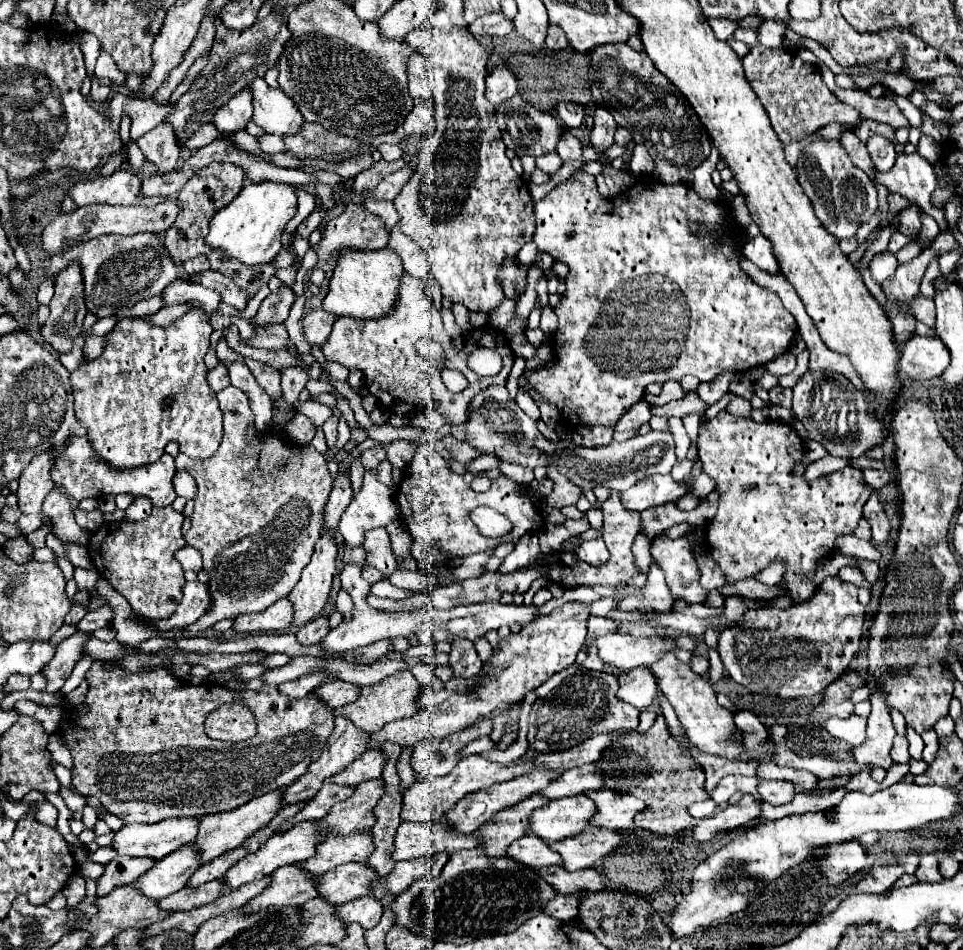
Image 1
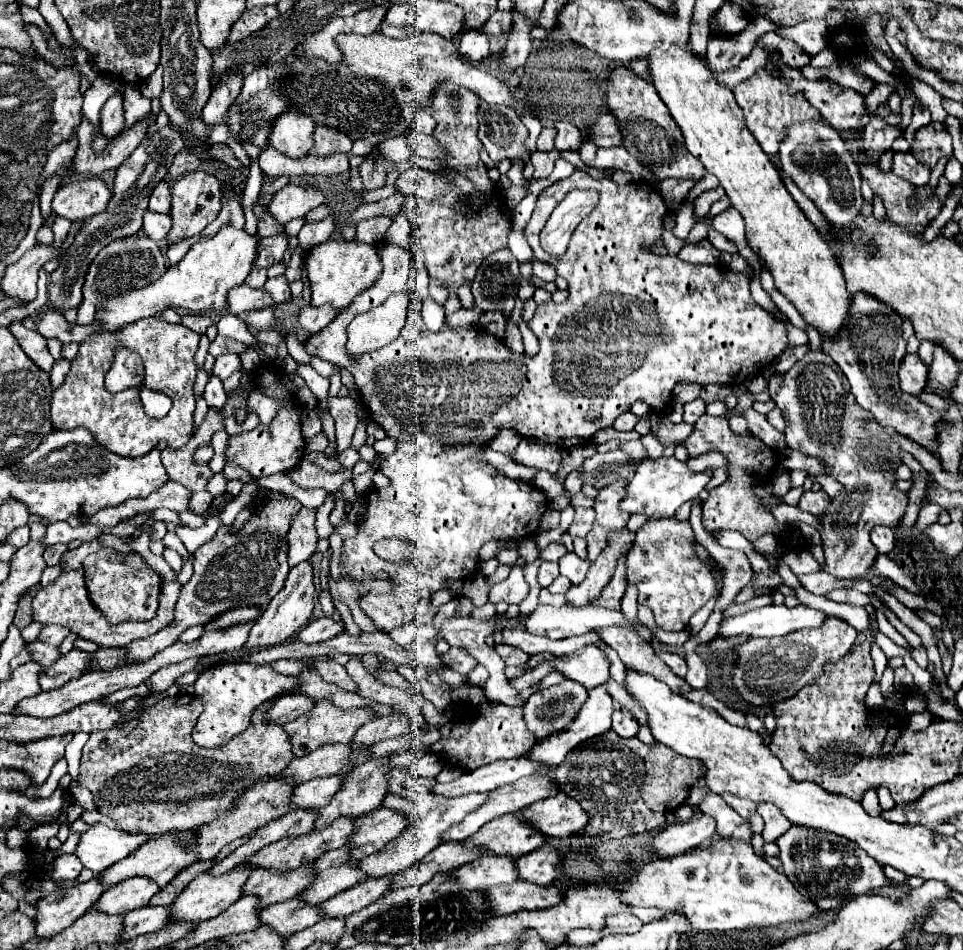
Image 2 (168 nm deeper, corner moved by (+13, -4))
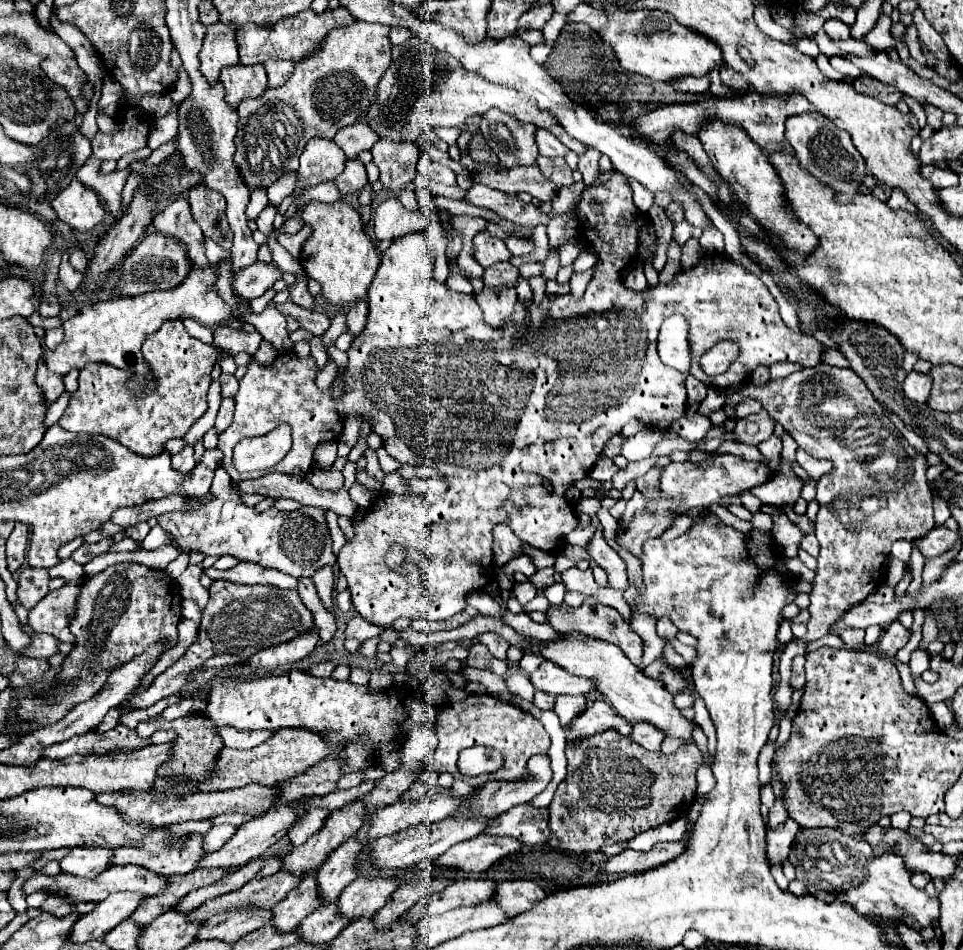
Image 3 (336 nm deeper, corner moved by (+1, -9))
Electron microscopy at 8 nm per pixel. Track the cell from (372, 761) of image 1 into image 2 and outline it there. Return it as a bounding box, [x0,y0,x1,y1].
[289,777,343,809]

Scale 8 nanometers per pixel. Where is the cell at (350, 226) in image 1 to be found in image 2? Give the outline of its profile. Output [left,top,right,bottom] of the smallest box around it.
[357,215,393,245]

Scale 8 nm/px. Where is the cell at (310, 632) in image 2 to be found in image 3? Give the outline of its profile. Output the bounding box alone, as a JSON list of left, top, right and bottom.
[345,614,383,642]

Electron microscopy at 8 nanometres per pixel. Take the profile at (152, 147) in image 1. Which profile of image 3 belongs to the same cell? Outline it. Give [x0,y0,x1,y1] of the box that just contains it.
[153,198,205,264]

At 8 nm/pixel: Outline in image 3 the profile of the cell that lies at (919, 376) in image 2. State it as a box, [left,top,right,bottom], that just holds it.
[903,370,933,402]

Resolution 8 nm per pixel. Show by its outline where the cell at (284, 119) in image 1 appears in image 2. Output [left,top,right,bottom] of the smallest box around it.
[269,113,315,159]

